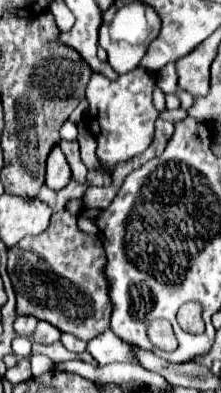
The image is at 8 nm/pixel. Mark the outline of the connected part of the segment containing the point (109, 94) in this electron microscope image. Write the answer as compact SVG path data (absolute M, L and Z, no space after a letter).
M133 69L125 75L119 75L117 81L109 81L103 75L93 73L87 85L87 103L89 103L89 131L97 139L97 157L101 165L113 173L115 165L129 161L131 157L143 153L155 135L155 121L159 111L153 105L153 89L157 85L157 75L147 69Z

